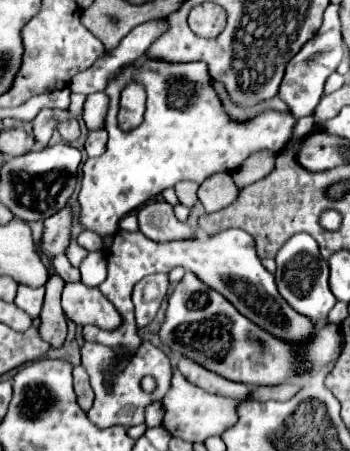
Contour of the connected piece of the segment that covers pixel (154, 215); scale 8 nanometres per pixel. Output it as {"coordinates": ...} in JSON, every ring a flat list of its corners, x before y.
{"coordinates":[[154,200,138,210,138,230,154,242,192,238,194,232,176,220,174,210,164,200]]}

